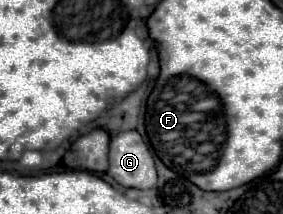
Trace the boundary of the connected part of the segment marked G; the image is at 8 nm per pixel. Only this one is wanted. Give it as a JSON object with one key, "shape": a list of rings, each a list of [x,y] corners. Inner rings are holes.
{"shape":[[[137,130],[111,138],[109,176],[127,188],[153,188],[157,182],[155,160]]]}

